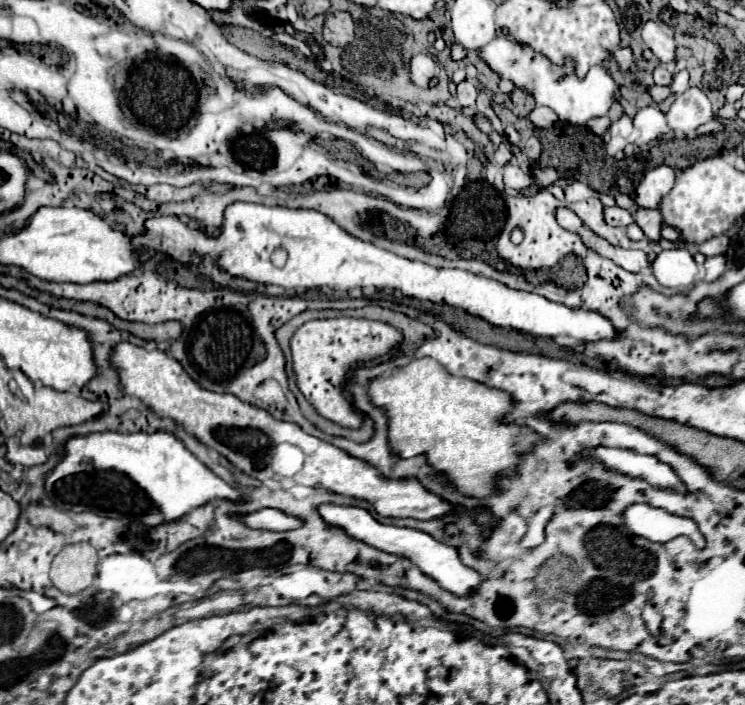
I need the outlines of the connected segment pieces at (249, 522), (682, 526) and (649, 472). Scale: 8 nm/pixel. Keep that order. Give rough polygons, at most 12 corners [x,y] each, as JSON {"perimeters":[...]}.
{"perimeters":[[[274,508],[242,516],[250,528],[292,530],[302,524],[300,518]],[[632,504],[624,524],[634,536],[668,542],[688,536],[704,548],[690,518],[648,504]],[[624,448],[588,454],[620,474],[686,492],[668,464]]]}

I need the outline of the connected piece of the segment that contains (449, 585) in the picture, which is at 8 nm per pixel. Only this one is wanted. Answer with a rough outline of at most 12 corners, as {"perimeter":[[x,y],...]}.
{"perimeter":[[320,504],[328,526],[408,558],[454,596],[480,574],[426,532],[380,524],[364,508]]}

